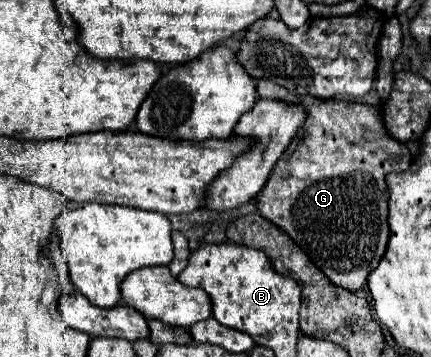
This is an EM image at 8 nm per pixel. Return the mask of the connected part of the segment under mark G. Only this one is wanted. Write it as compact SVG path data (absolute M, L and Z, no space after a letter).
M257 82L257 96L259 98L271 98L271 100L281 100L285 104L301 104L305 108L305 122L303 122L303 138L293 138L293 142L289 144L289 148L285 150L285 154L281 156L281 160L275 164L267 184L263 186L263 190L257 194L257 208L259 208L259 214L263 218L267 218L269 222L273 222L275 226L279 226L281 230L285 230L289 234L289 238L309 256L309 260L319 268L323 270L323 274L339 288L345 288L345 290L361 290L365 288L367 284L367 276L371 274L373 268L377 268L385 248L387 248L387 240L389 240L389 224L387 224L387 198L389 198L389 192L387 192L387 184L385 184L385 176L389 172L405 172L409 166L411 166L411 154L409 150L389 138L389 134L385 134L385 126L381 122L381 116L379 116L379 110L377 108L369 108L367 104L355 104L355 102L343 102L343 100L321 100L321 98L313 98L313 96L303 96L303 98L297 98L293 94L289 94L287 90L281 90L281 86L273 86L271 82Z

